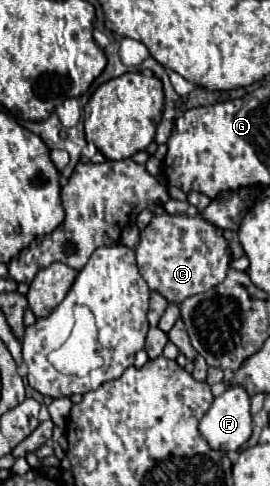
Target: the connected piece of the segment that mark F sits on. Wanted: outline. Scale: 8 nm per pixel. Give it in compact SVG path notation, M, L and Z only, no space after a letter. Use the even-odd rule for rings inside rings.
M229 387L217 397L199 423L199 433L217 451L237 451L251 437L249 395L243 387Z

